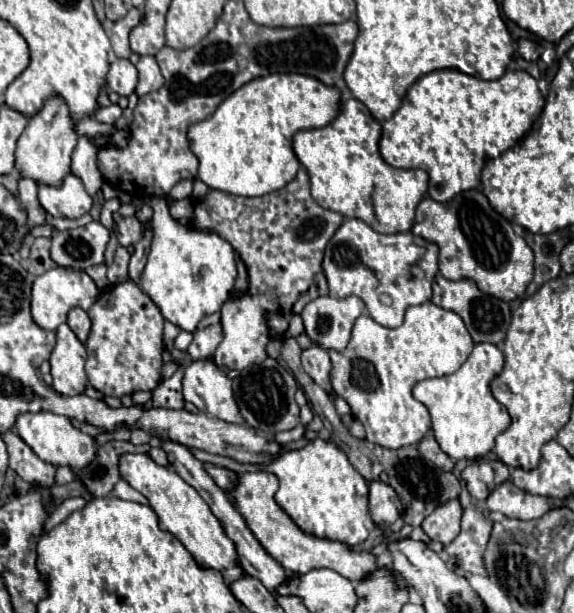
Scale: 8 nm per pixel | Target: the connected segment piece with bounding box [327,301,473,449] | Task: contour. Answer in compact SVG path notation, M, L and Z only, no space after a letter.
M431 301L409 307L405 323L397 329L387 329L369 315L361 315L355 321L345 351L327 349L331 359L331 387L349 403L353 417L361 421L367 431L367 441L387 449L415 445L431 429L431 417L427 407L413 399L411 389L423 379L455 373L471 349L473 341L461 317L439 309Z

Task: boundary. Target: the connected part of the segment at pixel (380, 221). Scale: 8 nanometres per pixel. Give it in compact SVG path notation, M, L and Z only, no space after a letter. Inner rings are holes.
M349 99L349 101L341 103L341 113L329 125L325 125L321 129L307 129L307 131L295 133L293 151L295 151L297 159L309 171L311 195L321 207L337 211L343 217L357 217L357 219L365 221L377 233L389 235L389 233L409 231L415 225L415 209L427 193L429 175L421 169L407 171L407 169L395 169L395 167L387 165L383 161L383 157L379 155L379 147L377 147L379 137L381 137L379 121L375 119L375 123L373 123L369 109L361 101Z

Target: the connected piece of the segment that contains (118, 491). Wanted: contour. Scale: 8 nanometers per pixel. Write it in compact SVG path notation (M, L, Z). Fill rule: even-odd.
M119 479L119 481L117 481L117 485L115 485L115 489L113 489L113 495L115 495L115 497L119 497L119 499L137 501L137 503L141 503L141 505L147 505L147 503L149 503L145 495L141 495L139 491L135 491L135 489L133 489L127 481L123 481L123 479Z

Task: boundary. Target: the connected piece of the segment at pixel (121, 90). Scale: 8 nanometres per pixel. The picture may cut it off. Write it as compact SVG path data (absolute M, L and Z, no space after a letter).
M117 59L107 73L107 87L119 95L129 97L137 87L137 69L129 59Z

